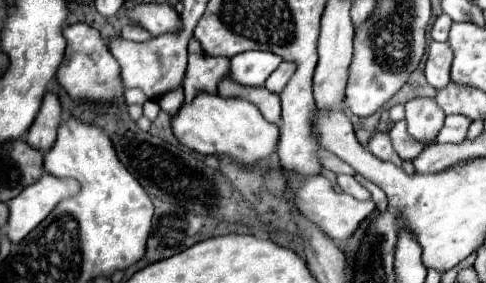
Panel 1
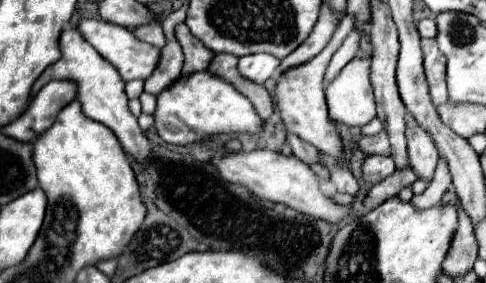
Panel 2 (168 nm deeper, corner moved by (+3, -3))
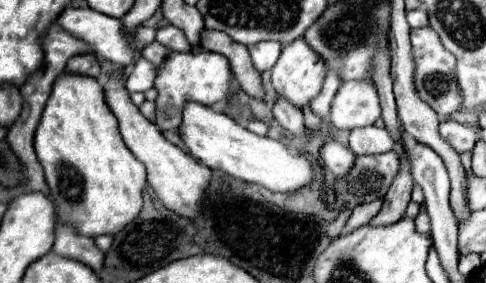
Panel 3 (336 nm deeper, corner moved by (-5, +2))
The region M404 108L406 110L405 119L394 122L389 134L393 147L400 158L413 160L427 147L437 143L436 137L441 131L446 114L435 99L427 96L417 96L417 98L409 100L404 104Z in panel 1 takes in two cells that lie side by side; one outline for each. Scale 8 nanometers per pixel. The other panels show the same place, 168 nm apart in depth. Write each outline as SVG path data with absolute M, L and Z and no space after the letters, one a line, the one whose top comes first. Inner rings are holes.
M417 96L404 104L407 133L421 141L436 139L446 117L437 101L427 96Z
M404 119L394 123L392 128L390 128L389 134L393 147L395 147L395 151L397 151L401 159L413 160L419 154L422 154L423 150L426 150L427 147L437 143L436 139L421 141L412 138L407 133L407 121Z

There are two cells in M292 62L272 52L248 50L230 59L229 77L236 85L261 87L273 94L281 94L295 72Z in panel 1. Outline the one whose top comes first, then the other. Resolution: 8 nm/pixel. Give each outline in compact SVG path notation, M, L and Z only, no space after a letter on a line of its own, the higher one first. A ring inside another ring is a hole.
M268 51L241 52L230 59L229 77L236 85L261 87L271 70L278 68L283 61L283 58Z
M281 62L278 68L271 70L270 76L264 82L264 89L269 90L273 94L281 94L287 81L291 79L291 76L295 72L295 69L296 67L292 65L292 62Z

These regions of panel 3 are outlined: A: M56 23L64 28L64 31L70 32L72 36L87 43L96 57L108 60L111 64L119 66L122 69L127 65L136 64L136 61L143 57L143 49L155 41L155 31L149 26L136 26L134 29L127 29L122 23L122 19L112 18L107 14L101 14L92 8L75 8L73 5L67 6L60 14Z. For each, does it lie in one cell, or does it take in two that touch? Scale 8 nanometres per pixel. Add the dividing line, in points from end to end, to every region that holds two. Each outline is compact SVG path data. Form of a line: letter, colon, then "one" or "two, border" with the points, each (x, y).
A: one

